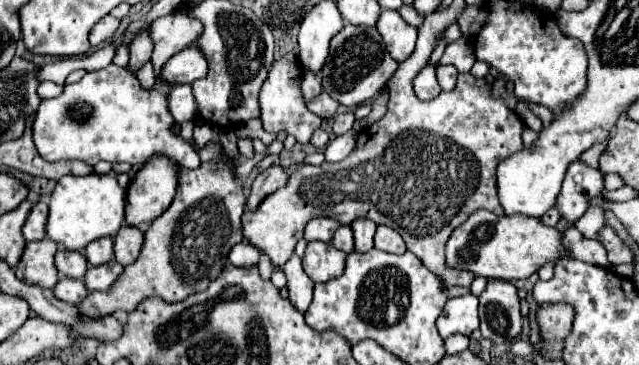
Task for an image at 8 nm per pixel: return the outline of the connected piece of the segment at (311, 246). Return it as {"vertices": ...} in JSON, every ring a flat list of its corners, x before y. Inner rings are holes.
{"vertices":[[309,242,303,256,303,270,313,282,327,282,343,272,345,256,329,242]]}

